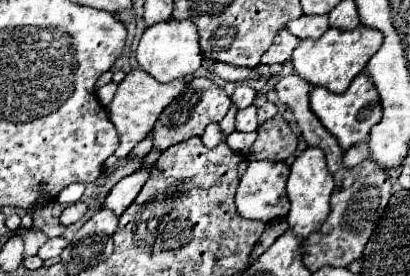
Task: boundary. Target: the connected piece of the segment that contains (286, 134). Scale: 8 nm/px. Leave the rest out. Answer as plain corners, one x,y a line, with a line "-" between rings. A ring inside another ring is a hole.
271,118
257,128
257,140
247,152
249,160
285,162
297,150
297,134
285,118

